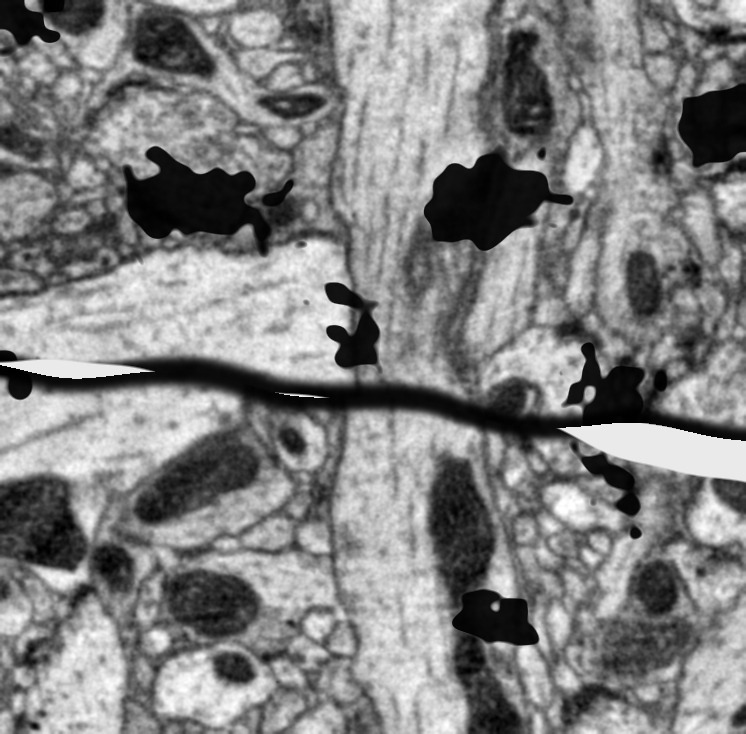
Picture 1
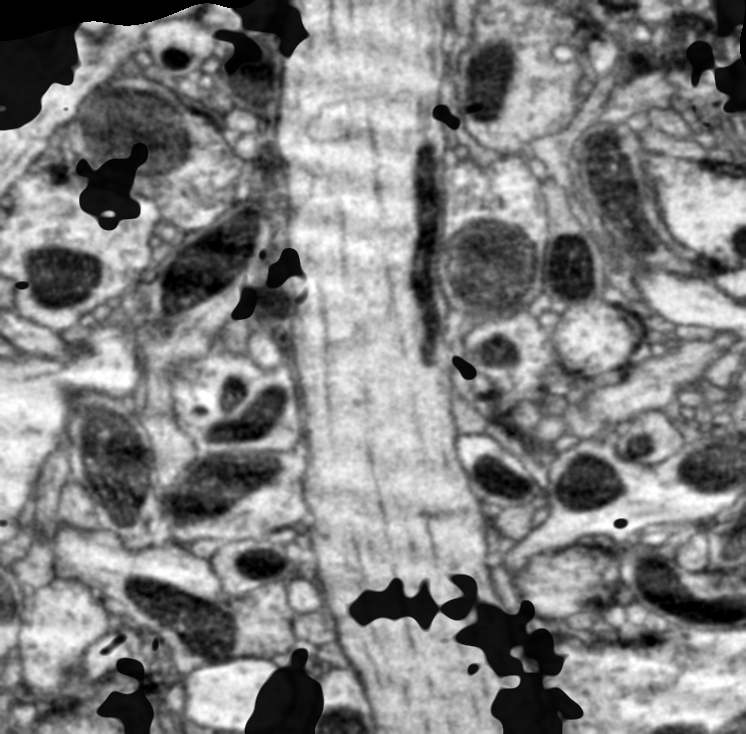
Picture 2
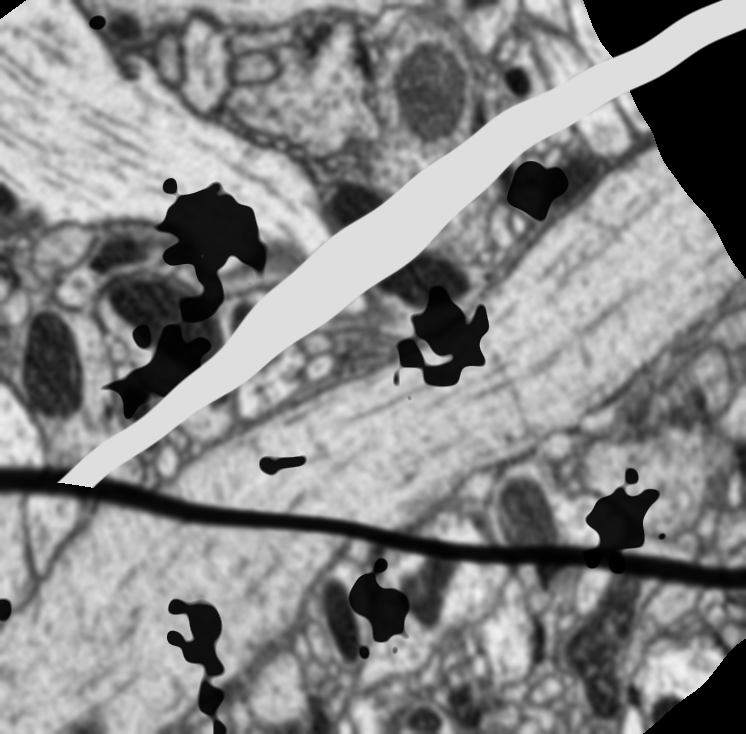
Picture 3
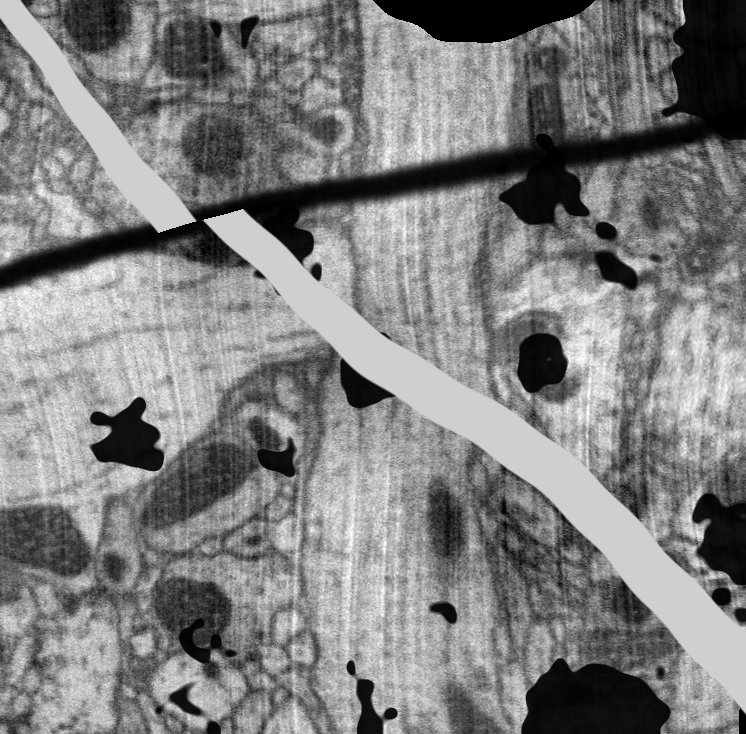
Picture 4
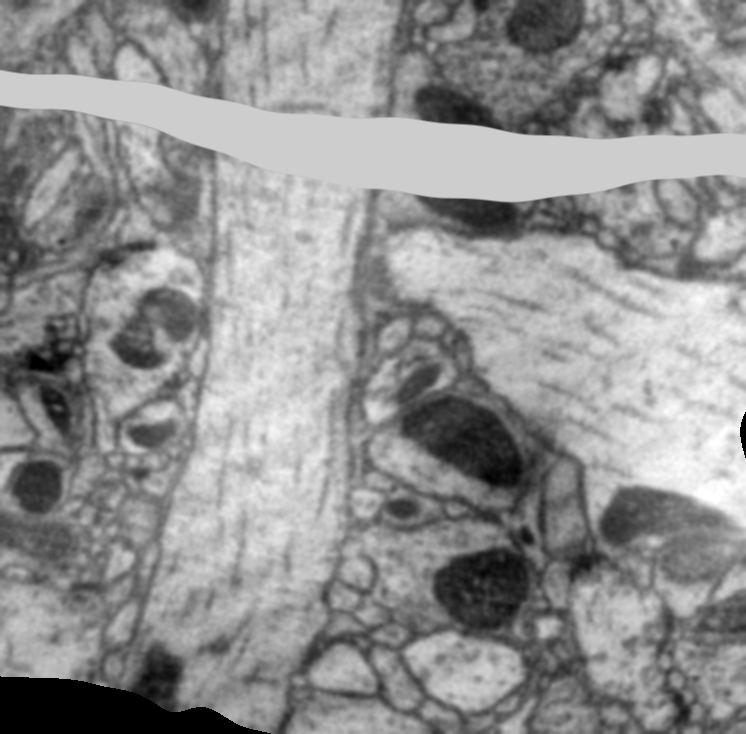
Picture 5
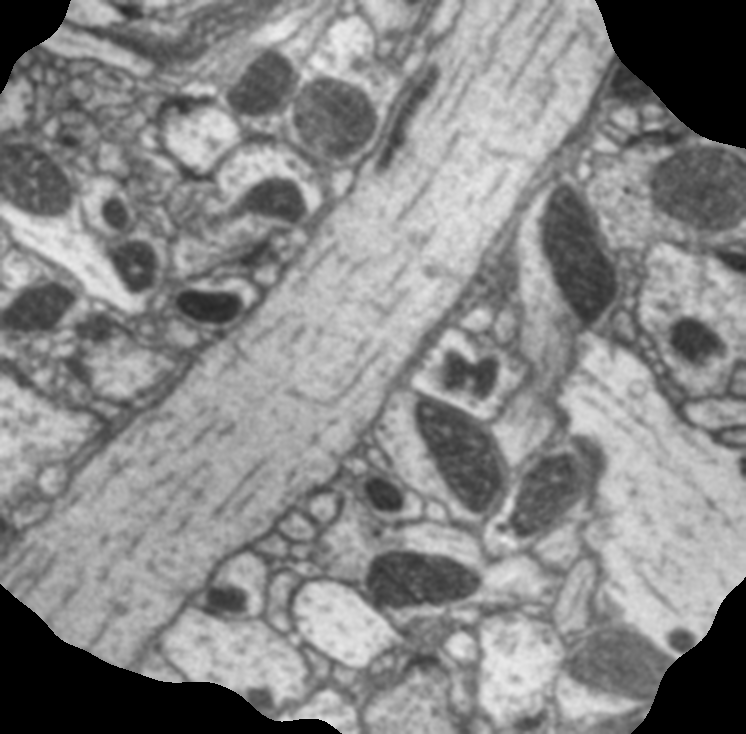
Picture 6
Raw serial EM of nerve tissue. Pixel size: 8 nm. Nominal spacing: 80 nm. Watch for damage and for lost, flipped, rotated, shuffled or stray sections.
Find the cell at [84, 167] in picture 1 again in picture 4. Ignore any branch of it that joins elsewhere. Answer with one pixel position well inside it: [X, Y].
[69, 219]

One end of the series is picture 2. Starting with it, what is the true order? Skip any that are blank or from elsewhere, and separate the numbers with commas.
2, 6, 3, 5, 4, 1

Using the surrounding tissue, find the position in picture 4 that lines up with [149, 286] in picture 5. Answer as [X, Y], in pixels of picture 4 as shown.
[557, 298]

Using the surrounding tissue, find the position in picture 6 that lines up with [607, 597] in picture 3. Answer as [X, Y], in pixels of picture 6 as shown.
[222, 38]

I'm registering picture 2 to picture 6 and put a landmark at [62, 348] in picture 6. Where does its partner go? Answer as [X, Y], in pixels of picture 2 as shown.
[612, 596]

